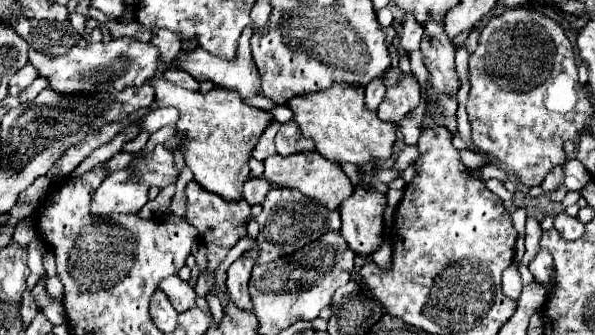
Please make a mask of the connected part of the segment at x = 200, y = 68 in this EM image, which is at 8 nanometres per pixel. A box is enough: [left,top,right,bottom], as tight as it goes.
[169,28,261,98]

